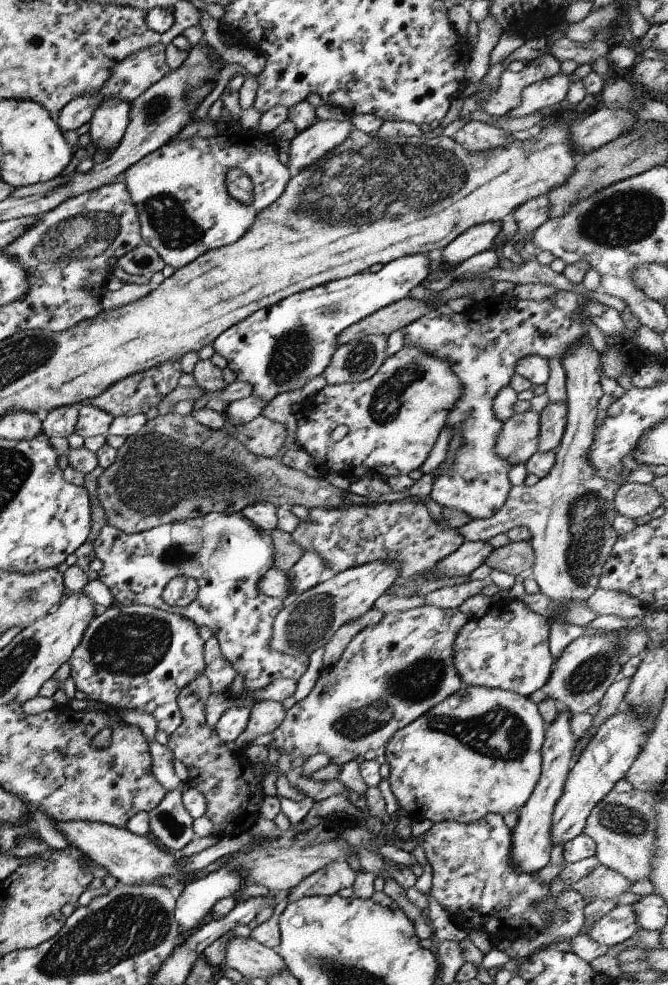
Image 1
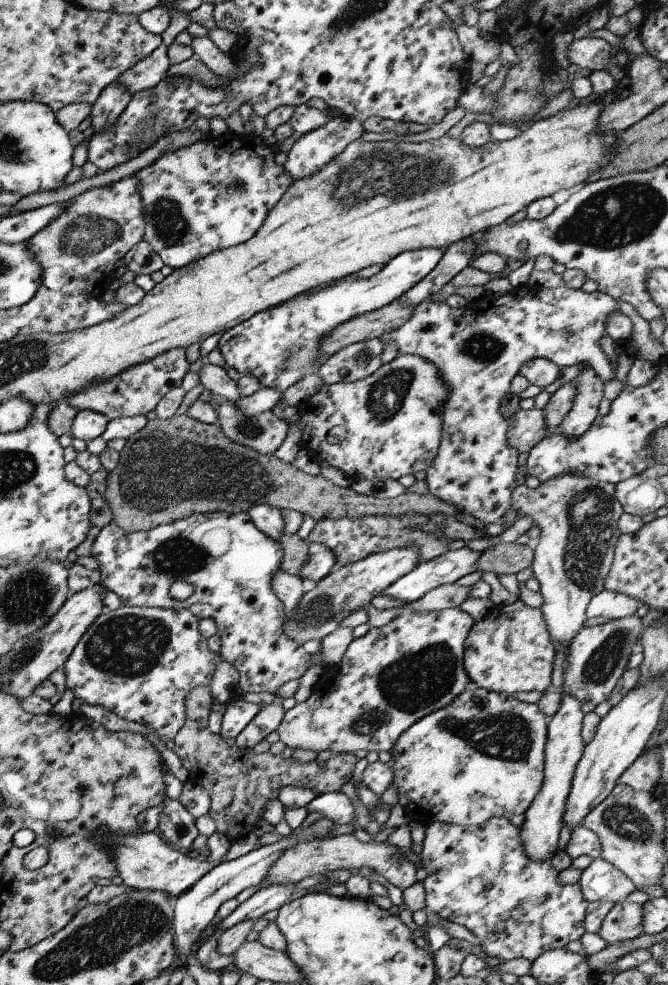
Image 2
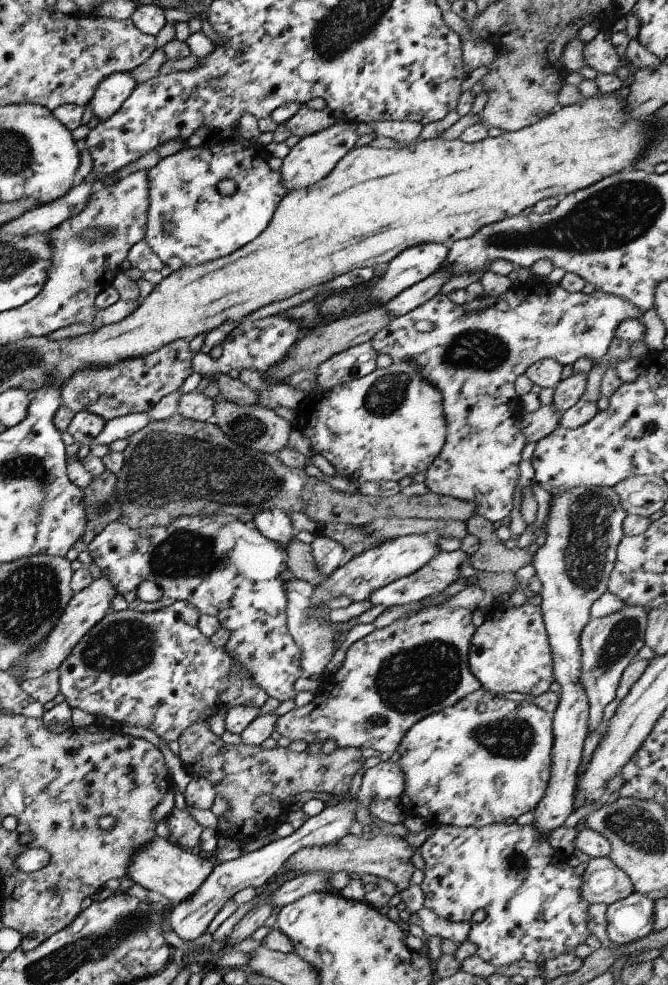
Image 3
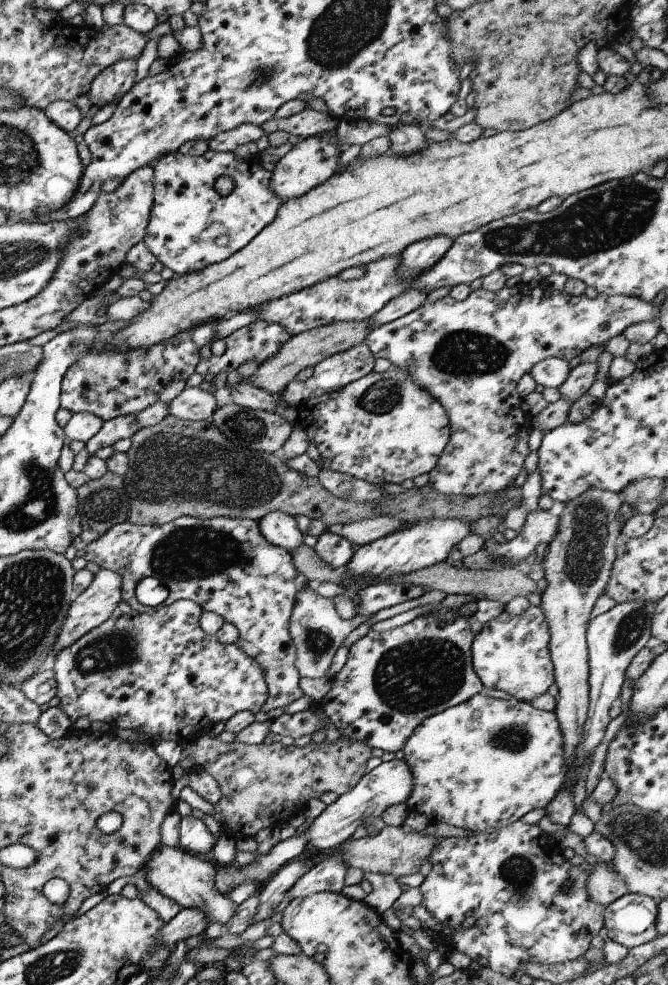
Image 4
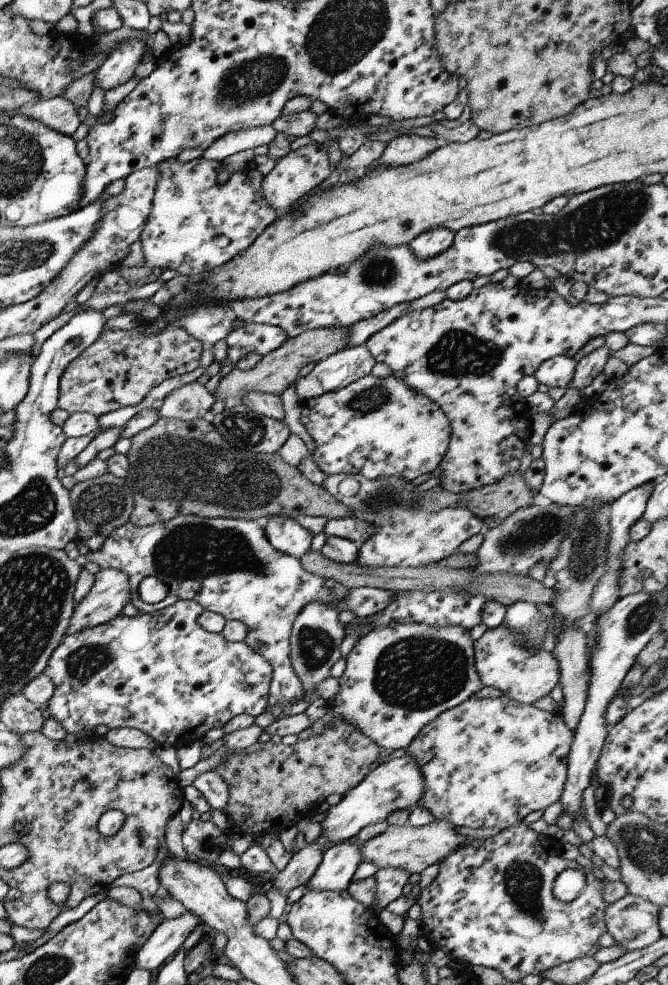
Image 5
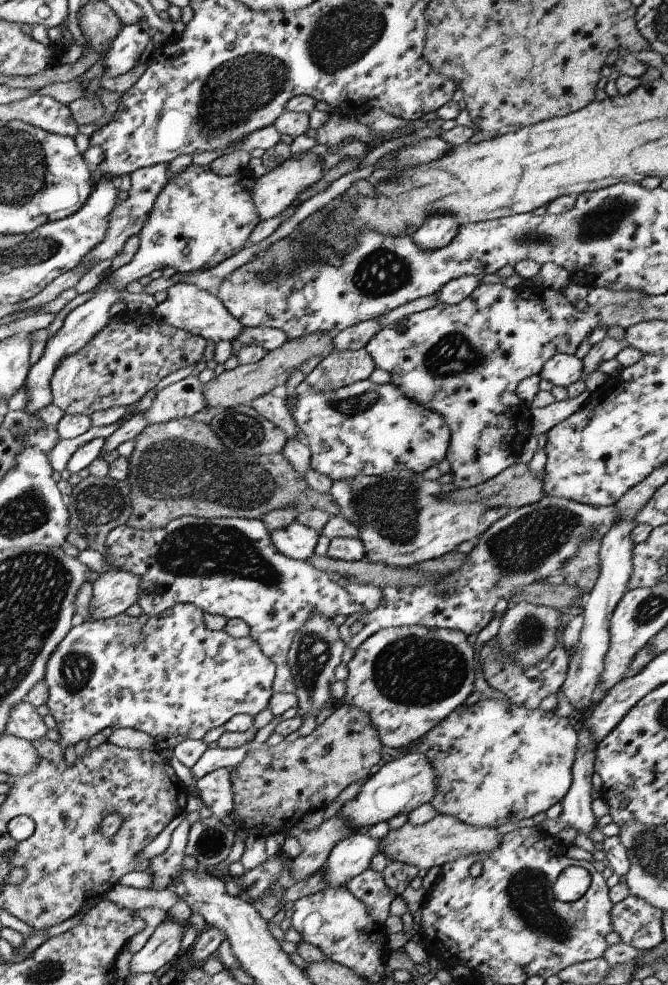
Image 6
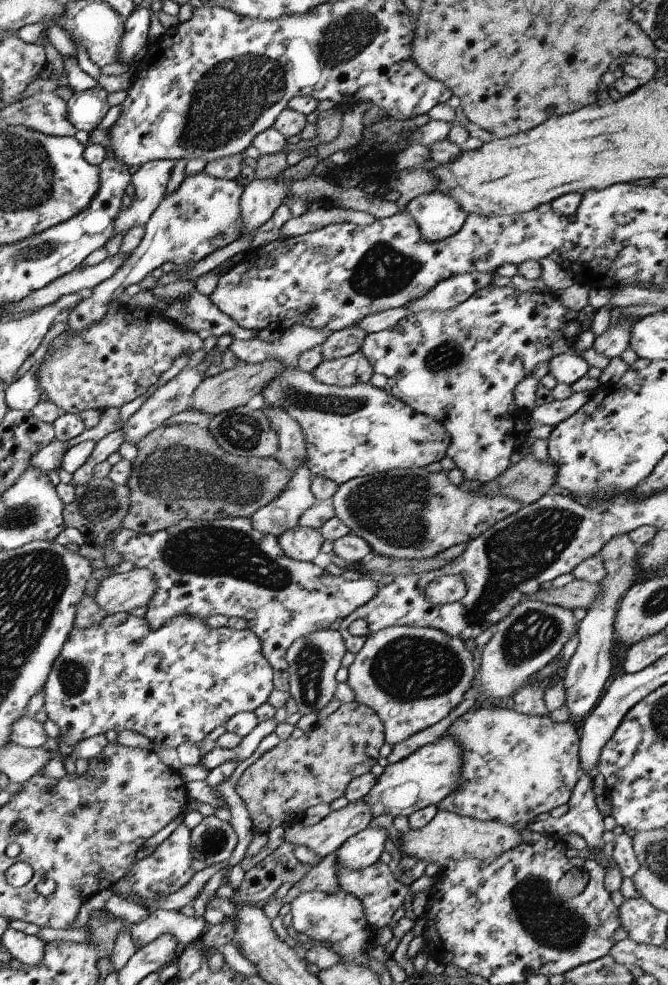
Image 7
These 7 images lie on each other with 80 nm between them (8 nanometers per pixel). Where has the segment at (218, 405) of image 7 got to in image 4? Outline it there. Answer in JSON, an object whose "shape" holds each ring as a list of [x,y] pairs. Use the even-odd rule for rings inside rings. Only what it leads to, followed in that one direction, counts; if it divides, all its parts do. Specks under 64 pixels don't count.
{"shape":[[[370,320],[360,321],[335,321],[314,329],[301,331],[281,345],[281,348],[271,358],[264,360],[258,365],[253,376],[243,381],[237,370],[231,370],[227,373],[225,387],[229,388],[235,383],[251,383],[257,388],[267,391],[276,398],[280,396],[283,387],[295,378],[295,375],[304,368],[313,368],[318,362],[326,359],[328,356],[343,352],[348,348],[354,347],[364,342],[366,334],[370,330]]]}

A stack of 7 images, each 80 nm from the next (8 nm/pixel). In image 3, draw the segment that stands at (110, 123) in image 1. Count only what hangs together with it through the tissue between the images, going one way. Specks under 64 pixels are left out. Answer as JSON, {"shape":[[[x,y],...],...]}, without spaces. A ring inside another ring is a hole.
{"shape":[[[130,71],[113,72],[101,78],[101,82],[93,88],[94,94],[88,106],[99,122],[104,122],[111,114],[115,114],[123,104],[123,100],[131,94],[131,90],[135,87],[135,80],[129,74]]]}

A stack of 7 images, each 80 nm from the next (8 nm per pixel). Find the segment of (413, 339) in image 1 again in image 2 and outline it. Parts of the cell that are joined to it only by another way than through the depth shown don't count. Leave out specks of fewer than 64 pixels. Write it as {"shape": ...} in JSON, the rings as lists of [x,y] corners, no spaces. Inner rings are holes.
{"shape":[[[525,283],[522,286],[512,288],[510,292],[503,294],[503,296],[496,296],[495,294],[485,292],[479,298],[471,300],[471,302],[467,303],[466,307],[462,308],[450,308],[445,302],[439,302],[439,300],[438,302],[434,300],[423,301],[413,308],[413,314],[411,314],[411,318],[409,318],[407,322],[403,322],[403,324],[398,328],[395,328],[395,330],[383,334],[383,336],[379,338],[379,342],[381,342],[384,347],[393,344],[397,350],[397,355],[411,354],[417,356],[417,358],[420,357],[427,362],[431,362],[431,364],[435,366],[435,370],[437,370],[437,374],[439,374],[439,378],[441,378],[441,382],[445,382],[445,386],[447,386],[448,398],[445,400],[442,415],[441,440],[438,452],[435,458],[433,458],[431,465],[425,470],[424,481],[425,484],[427,484],[428,493],[430,493],[434,498],[439,498],[441,502],[453,504],[457,510],[461,510],[461,513],[469,514],[469,516],[477,518],[477,520],[481,520],[483,523],[491,524],[493,522],[501,522],[501,516],[505,514],[505,510],[508,510],[511,504],[511,492],[513,492],[513,488],[517,486],[515,474],[517,473],[518,468],[518,453],[517,450],[515,450],[513,446],[509,446],[509,442],[507,442],[509,418],[504,419],[499,412],[501,400],[503,400],[505,395],[510,392],[510,383],[513,376],[518,374],[519,369],[525,364],[525,362],[529,362],[529,360],[535,358],[541,358],[553,362],[557,367],[568,367],[575,365],[576,363],[587,362],[589,368],[594,370],[598,378],[601,378],[601,383],[611,380],[611,378],[614,377],[614,374],[610,369],[610,364],[605,354],[603,354],[603,351],[599,346],[599,339],[605,335],[605,326],[607,326],[605,320],[607,320],[613,312],[617,312],[618,310],[617,300],[600,291],[587,294],[587,292],[583,292],[581,289],[569,290],[569,288],[565,288],[565,286],[560,286],[558,288],[544,288],[543,286],[535,286],[535,284]]]}

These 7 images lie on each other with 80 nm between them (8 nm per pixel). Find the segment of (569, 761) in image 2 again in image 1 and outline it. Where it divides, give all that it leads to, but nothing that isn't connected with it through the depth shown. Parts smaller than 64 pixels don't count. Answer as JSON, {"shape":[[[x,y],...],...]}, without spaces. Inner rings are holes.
{"shape":[[[566,708],[564,712],[557,714],[553,722],[546,725],[544,742],[541,746],[542,762],[539,780],[535,786],[535,790],[533,790],[533,794],[529,796],[529,800],[519,810],[515,828],[511,829],[511,858],[509,860],[511,860],[511,866],[517,870],[517,874],[533,874],[533,872],[538,872],[549,863],[551,849],[553,847],[553,842],[551,842],[551,816],[553,816],[553,808],[555,808],[555,802],[563,794],[567,774],[569,774],[569,770],[571,770],[572,764],[578,756],[575,753],[575,744],[577,744],[578,739],[569,730],[569,718],[571,716],[573,715]]]}

